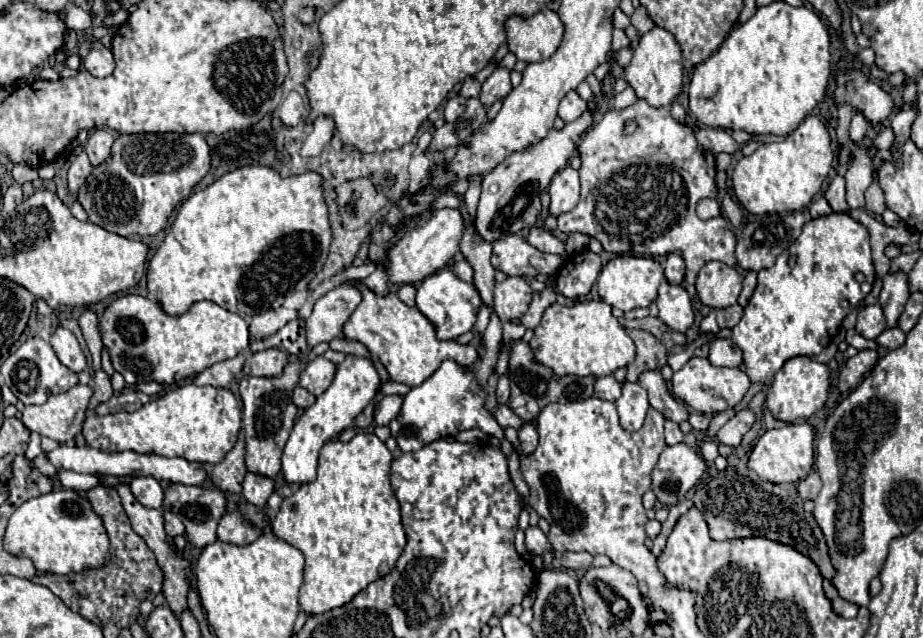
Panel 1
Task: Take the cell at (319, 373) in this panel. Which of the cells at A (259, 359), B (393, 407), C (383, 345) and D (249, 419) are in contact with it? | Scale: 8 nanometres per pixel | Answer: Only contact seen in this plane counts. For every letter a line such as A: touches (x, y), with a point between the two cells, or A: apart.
A: apart
B: apart
C: apart
D: touches (305, 367)

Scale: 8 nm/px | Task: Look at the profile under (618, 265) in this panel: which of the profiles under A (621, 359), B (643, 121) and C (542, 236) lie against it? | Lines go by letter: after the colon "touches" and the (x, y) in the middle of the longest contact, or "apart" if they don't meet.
A: touches (608, 304)
B: touches (637, 255)
C: apart

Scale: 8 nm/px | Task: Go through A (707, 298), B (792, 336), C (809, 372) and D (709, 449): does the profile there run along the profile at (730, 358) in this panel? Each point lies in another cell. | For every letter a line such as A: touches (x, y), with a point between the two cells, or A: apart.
A: apart
B: touches (739, 348)
C: apart
D: apart

